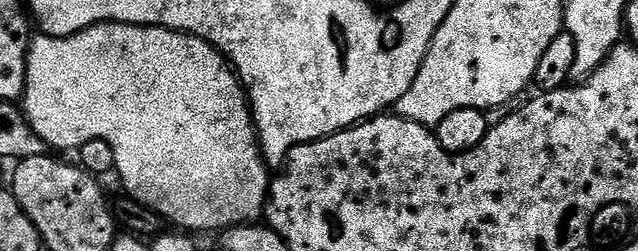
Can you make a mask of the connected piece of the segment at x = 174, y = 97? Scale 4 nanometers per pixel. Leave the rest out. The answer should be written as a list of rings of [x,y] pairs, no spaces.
[[[114,23],[92,25],[90,29],[82,29],[72,37],[36,36],[27,50],[27,80],[23,82],[21,108],[31,130],[52,150],[75,151],[79,146],[93,139],[101,139],[109,143],[109,147],[113,147],[114,172],[119,173],[120,179],[123,180],[123,185],[127,188],[126,196],[152,209],[164,222],[172,221],[175,224],[172,226],[180,230],[222,231],[236,225],[258,222],[264,216],[267,208],[269,169],[259,148],[259,139],[255,131],[255,123],[251,119],[251,107],[246,92],[227,58],[214,45],[210,45],[200,37],[181,33],[178,29],[164,29],[158,25],[116,25]]]

